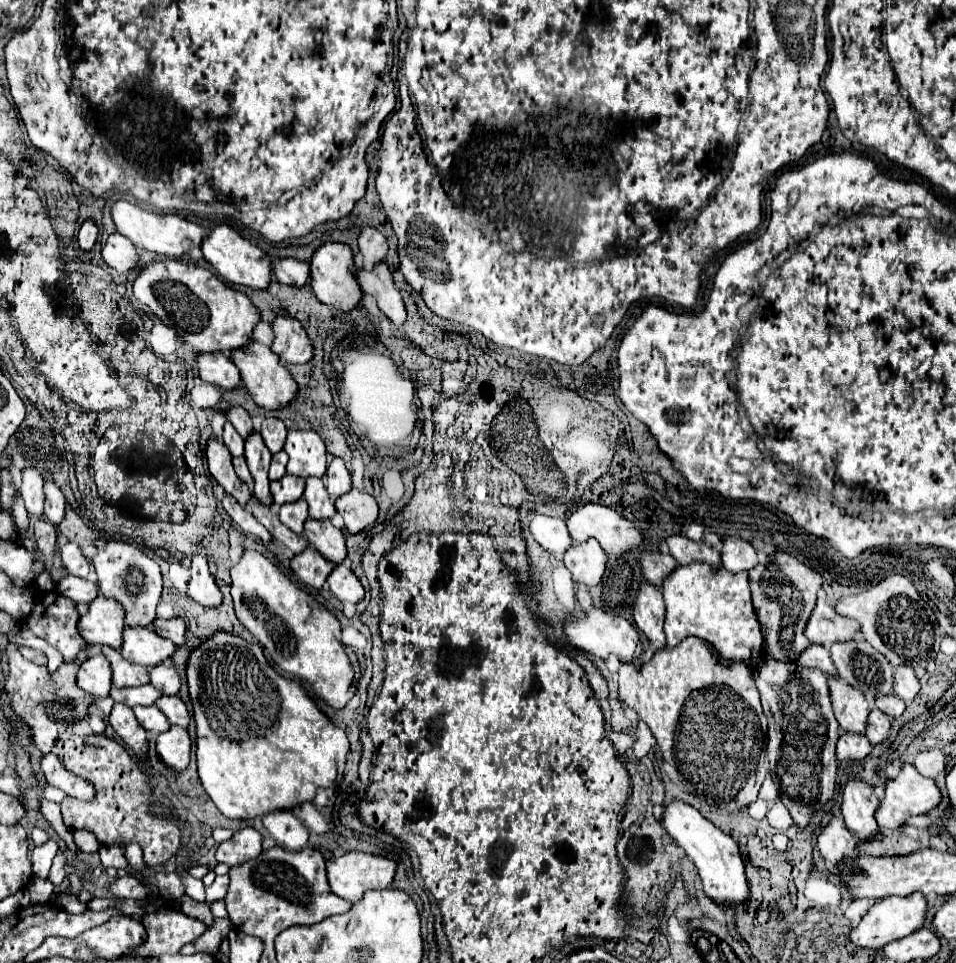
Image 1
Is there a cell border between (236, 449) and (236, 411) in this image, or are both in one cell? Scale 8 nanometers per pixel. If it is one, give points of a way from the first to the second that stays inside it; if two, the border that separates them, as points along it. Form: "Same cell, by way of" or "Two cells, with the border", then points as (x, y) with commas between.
Two cells, with the border (228, 422), (232, 423), (232, 425), (236, 428), (236, 431), (243, 438), (245, 438)

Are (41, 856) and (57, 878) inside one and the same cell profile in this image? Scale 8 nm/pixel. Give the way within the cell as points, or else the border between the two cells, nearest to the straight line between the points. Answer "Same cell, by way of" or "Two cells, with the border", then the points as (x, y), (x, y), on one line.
Two cells, with the border (48, 878), (54, 857), (56, 857), (56, 855), (61, 850)

